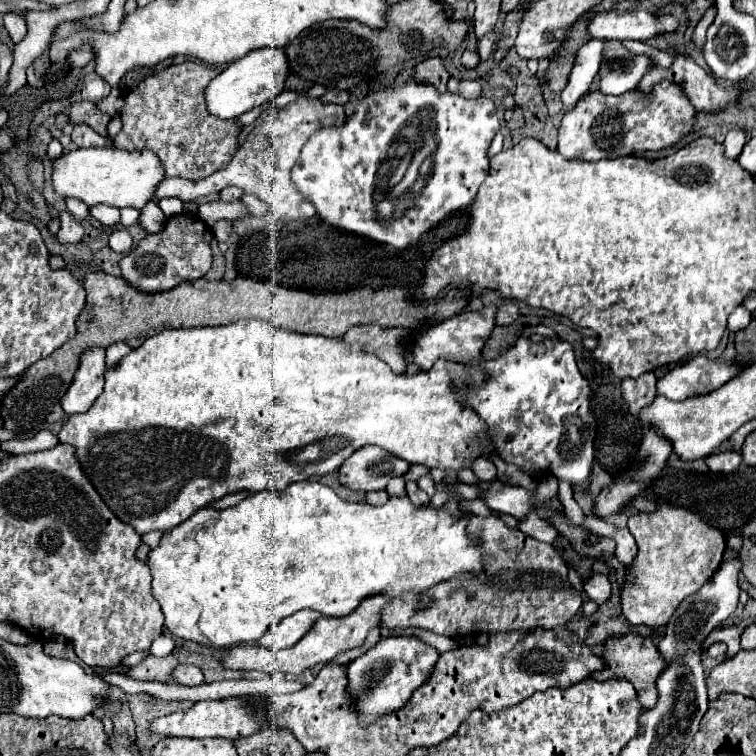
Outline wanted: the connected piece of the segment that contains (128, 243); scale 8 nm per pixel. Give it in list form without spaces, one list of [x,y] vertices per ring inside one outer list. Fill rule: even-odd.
[[[118,228],[118,230],[114,230],[110,234],[110,242],[108,244],[110,244],[110,248],[114,252],[126,254],[126,252],[130,252],[134,248],[134,238],[132,238],[132,234],[126,228]]]

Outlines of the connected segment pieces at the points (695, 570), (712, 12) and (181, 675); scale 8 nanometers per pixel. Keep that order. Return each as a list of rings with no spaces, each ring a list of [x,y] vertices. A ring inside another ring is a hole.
[[[660,502],[654,512],[638,512],[630,516],[627,528],[634,536],[638,554],[632,562],[634,573],[629,574],[634,586],[620,585],[622,614],[632,622],[640,620],[642,626],[664,626],[678,604],[706,584],[718,570],[726,550],[724,532],[712,528],[692,510],[668,502]]]
[[[708,8],[708,12],[706,12],[704,18],[700,20],[700,24],[696,26],[696,30],[694,30],[694,44],[696,44],[698,48],[702,48],[702,44],[706,42],[706,30],[708,30],[708,26],[712,24],[714,16],[716,16],[716,8]]]
[[[178,664],[172,672],[172,678],[178,684],[186,684],[186,686],[198,686],[204,682],[202,670],[198,670],[198,666],[194,666],[194,664]]]

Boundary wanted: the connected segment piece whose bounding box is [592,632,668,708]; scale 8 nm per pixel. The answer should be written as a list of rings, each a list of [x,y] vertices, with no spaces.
[[[626,634],[620,638],[608,638],[604,644],[604,662],[608,664],[606,670],[594,674],[592,678],[596,680],[606,680],[606,678],[624,678],[628,682],[632,682],[638,688],[638,700],[644,708],[654,708],[656,700],[658,700],[658,690],[656,690],[656,680],[658,676],[664,672],[664,668],[668,666],[668,662],[662,658],[662,654],[658,652],[656,644],[652,644],[650,640],[638,636],[638,634]]]

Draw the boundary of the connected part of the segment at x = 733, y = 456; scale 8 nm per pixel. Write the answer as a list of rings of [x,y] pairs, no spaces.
[[[720,452],[720,454],[712,454],[706,458],[708,468],[712,472],[720,472],[720,474],[734,472],[740,462],[742,462],[742,456],[738,452]]]

